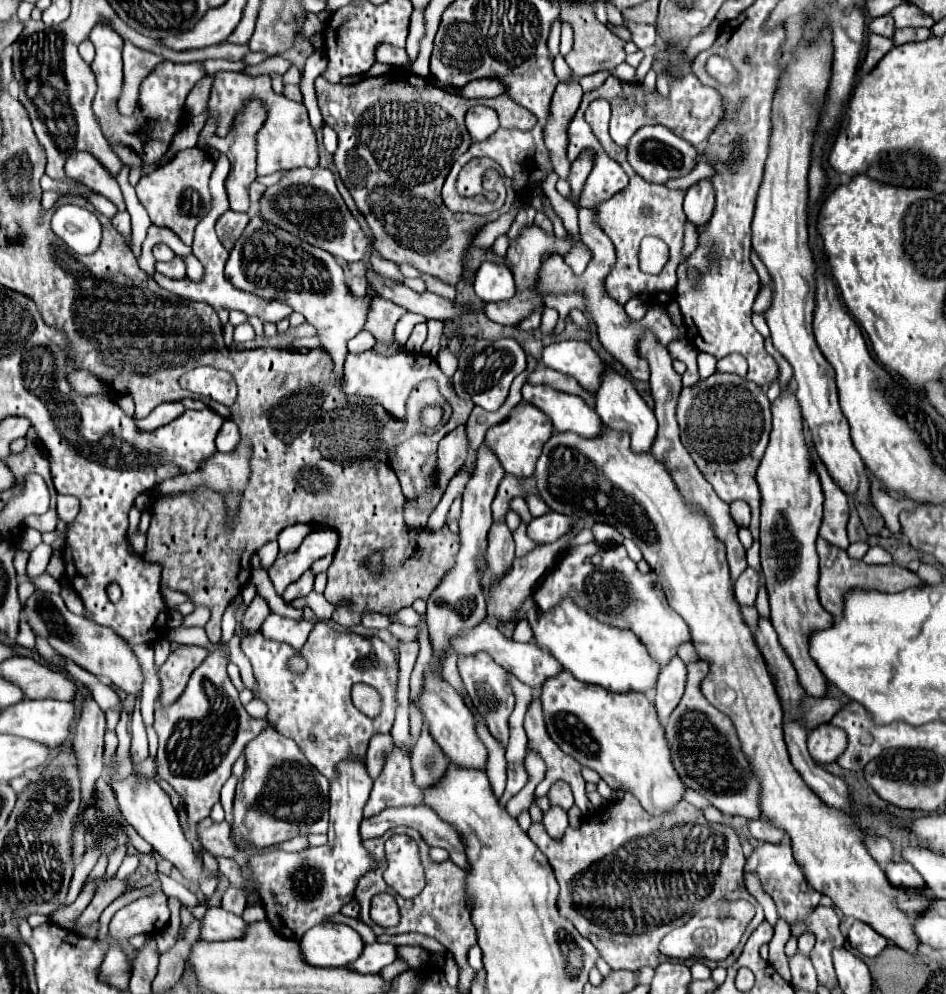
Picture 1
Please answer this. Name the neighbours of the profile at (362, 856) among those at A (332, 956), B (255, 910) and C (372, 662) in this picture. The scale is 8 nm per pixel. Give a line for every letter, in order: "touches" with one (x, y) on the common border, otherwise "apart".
A: touches (310, 928)
B: touches (263, 906)
C: touches (342, 760)

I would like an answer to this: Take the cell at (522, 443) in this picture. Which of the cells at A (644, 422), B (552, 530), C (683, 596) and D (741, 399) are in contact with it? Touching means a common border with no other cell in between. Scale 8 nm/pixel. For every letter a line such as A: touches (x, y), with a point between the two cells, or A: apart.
A: apart
B: apart
C: touches (540, 454)
D: apart

